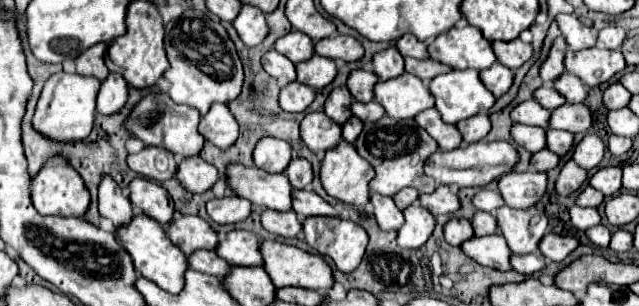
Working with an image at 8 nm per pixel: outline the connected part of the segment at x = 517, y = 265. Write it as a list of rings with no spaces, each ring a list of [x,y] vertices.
[[[530,252],[526,256],[510,254],[510,266],[512,266],[512,270],[516,270],[520,274],[534,274],[534,272],[542,270],[546,264],[548,264],[548,260],[542,254],[540,256],[534,252]]]

